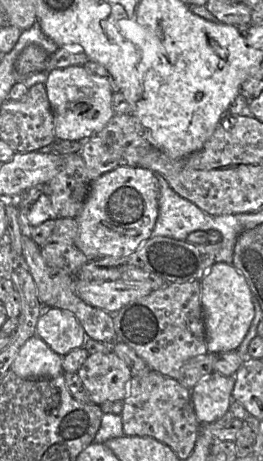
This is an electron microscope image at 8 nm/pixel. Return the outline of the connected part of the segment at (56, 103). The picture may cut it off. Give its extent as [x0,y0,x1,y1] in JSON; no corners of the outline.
[45,66,115,142]

